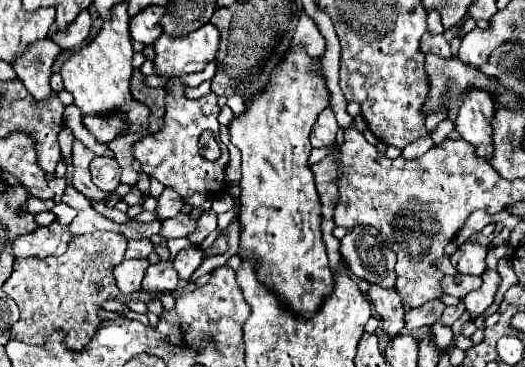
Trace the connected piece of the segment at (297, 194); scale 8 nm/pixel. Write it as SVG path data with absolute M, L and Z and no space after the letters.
M302 48L288 50L270 74L268 86L262 94L252 96L240 116L228 124L230 142L242 152L242 180L240 180L240 252L252 252L256 256L258 278L272 288L280 300L292 308L294 314L310 318L320 308L320 300L332 292L332 272L328 266L326 248L320 232L320 200L314 186L314 174L308 166L310 140L308 134L320 116L320 112L330 104L330 92L326 88L326 78L312 64L312 58Z

